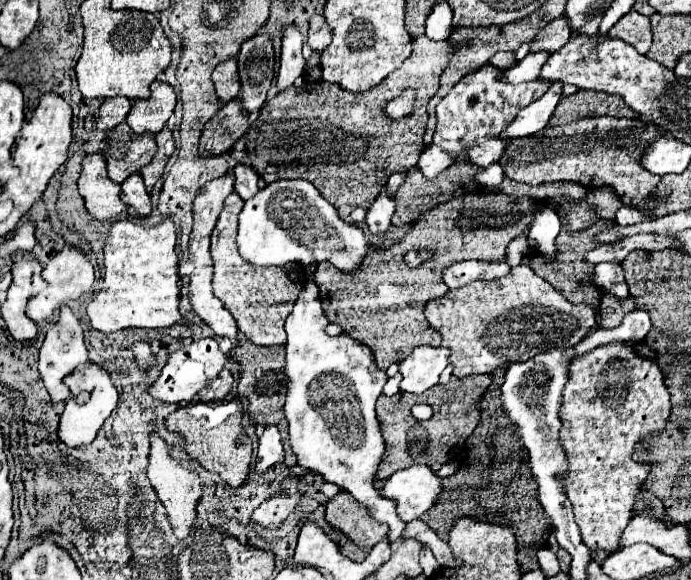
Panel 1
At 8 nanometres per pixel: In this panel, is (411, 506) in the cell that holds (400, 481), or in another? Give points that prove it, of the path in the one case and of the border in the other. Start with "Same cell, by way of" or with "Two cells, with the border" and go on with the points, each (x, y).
Same cell, by way of (410, 494)

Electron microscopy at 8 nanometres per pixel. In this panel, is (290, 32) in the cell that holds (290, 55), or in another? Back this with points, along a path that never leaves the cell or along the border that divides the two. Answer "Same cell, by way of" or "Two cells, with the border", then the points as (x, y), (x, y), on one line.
Same cell, by way of (290, 44)

